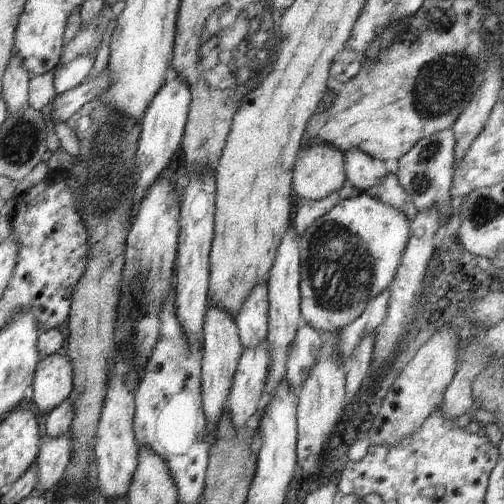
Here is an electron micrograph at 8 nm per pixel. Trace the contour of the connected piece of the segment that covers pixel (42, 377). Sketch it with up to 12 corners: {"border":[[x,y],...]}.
{"border":[[67,356],[38,362],[31,400],[50,413],[69,399],[75,384]]}

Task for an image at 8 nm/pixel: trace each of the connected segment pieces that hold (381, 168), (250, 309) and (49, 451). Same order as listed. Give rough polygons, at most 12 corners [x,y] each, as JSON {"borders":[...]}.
{"borders":[[[341,152],[349,184],[366,193],[388,174],[385,162]],[[267,282],[248,292],[235,317],[243,348],[267,340]],[[72,434],[39,448],[40,493],[61,485],[72,460]]]}

